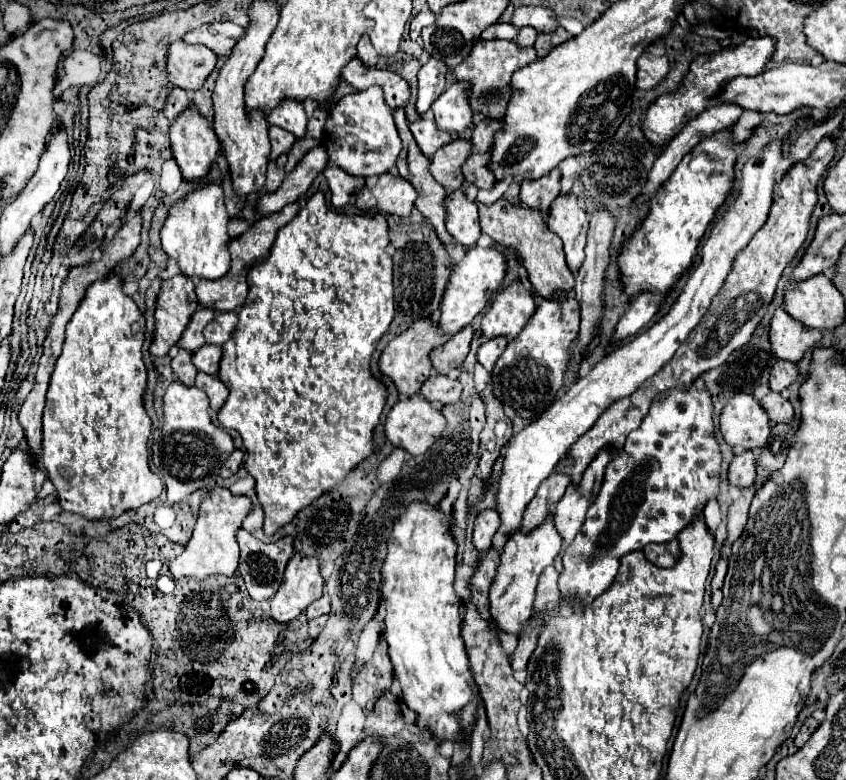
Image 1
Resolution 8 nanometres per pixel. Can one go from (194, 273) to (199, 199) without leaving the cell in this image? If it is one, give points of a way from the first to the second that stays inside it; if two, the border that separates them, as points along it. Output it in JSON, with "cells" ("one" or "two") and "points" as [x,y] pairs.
{"cells":"one","points":[[195,273],[200,260],[194,251],[196,225]]}

